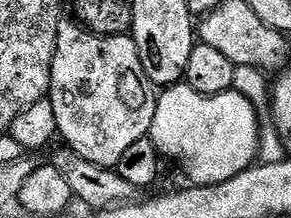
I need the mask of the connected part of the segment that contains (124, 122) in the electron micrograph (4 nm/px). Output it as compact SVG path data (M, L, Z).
M71 18L59 21L57 46L53 54L51 67L51 90L49 99L53 104L58 139L66 147L72 148L81 158L93 162L102 168L114 168L125 155L125 150L133 142L148 139L153 126L153 114L157 99L156 89L141 66L137 46L130 35L98 36Z

